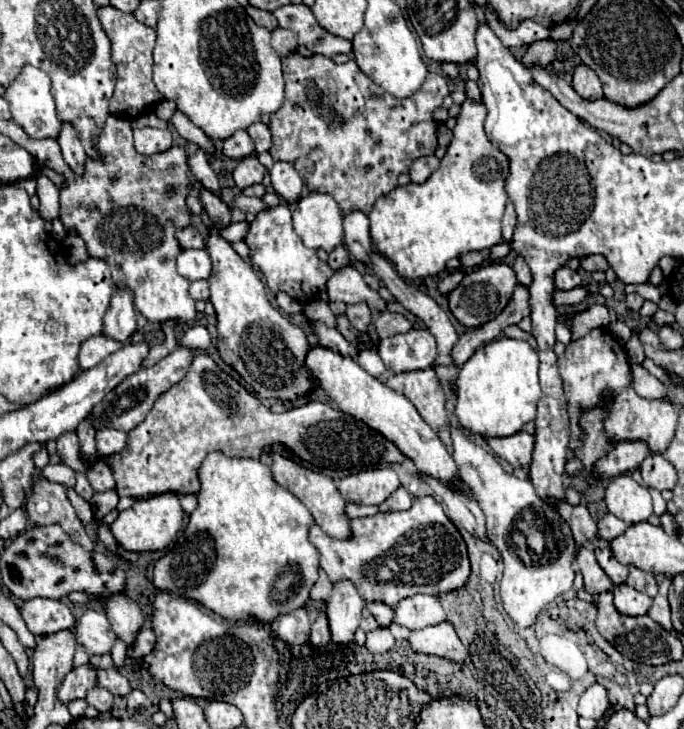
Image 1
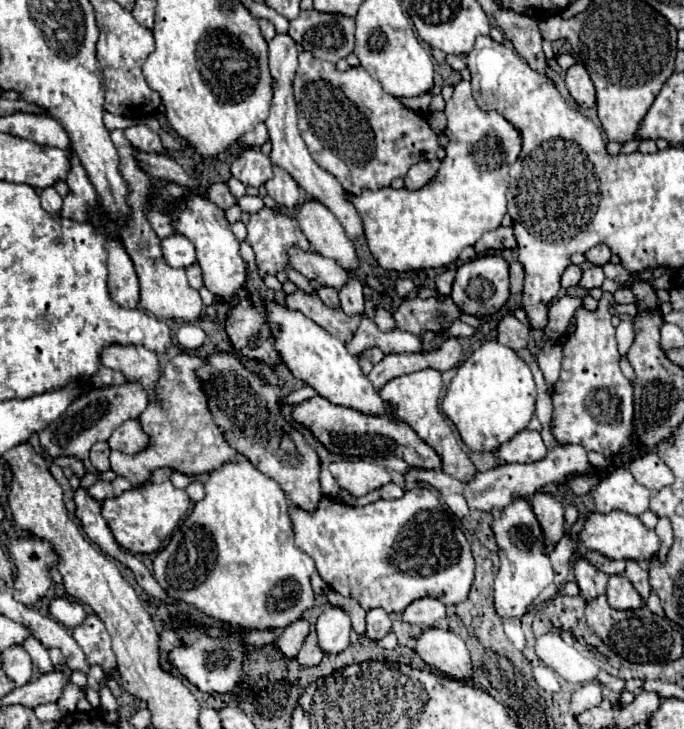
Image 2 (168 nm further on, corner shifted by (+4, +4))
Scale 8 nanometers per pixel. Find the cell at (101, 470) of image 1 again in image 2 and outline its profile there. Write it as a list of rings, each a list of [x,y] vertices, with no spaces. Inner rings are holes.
[[[96,442],[90,450],[90,462],[98,472],[108,472],[110,470],[110,448],[108,442]]]

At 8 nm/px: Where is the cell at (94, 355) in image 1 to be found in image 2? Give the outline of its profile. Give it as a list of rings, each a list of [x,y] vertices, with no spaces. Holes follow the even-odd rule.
[[[108,344],[100,352],[100,364],[124,372],[128,380],[140,380],[148,394],[152,396],[156,380],[160,378],[160,366],[154,352],[144,346],[124,346],[124,344]]]

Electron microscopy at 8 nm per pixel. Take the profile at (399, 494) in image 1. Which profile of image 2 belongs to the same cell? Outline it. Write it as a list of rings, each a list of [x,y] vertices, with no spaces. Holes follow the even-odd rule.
[[[390,482],[390,484],[386,484],[386,486],[382,486],[382,488],[378,490],[378,496],[380,496],[382,500],[392,500],[392,498],[402,498],[402,496],[404,496],[404,490],[402,490],[400,486],[396,486],[394,482]]]

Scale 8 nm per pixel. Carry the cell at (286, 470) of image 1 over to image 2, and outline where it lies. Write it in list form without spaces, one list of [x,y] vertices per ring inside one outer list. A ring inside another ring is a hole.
[[[236,352],[210,356],[206,366],[196,374],[204,380],[214,420],[220,424],[228,444],[244,454],[262,474],[276,480],[292,504],[314,512],[324,498],[320,486],[320,460],[310,444],[306,444],[304,436],[280,418],[280,390],[266,386],[254,376]]]

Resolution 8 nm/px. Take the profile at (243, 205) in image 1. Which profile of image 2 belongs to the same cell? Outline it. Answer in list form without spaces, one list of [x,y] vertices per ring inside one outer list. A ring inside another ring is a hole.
[[[212,184],[210,188],[208,188],[208,200],[210,202],[214,202],[216,206],[220,206],[222,210],[228,210],[230,206],[234,206],[234,204],[238,204],[238,198],[230,192],[230,188],[226,186],[226,184]]]

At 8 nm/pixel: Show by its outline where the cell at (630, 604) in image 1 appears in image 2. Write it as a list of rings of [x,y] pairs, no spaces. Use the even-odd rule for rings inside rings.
[[[612,576],[608,582],[608,604],[614,610],[632,610],[642,606],[640,594],[634,590],[630,580],[626,576]]]

